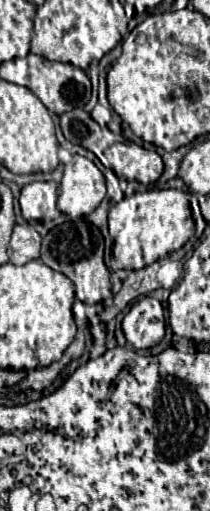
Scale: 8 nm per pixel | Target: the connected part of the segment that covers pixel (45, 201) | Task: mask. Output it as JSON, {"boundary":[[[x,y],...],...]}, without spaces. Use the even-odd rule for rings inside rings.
{"boundary":[[[32,182],[26,184],[20,192],[22,216],[28,222],[52,222],[60,216],[56,208],[58,200],[58,182]]]}

